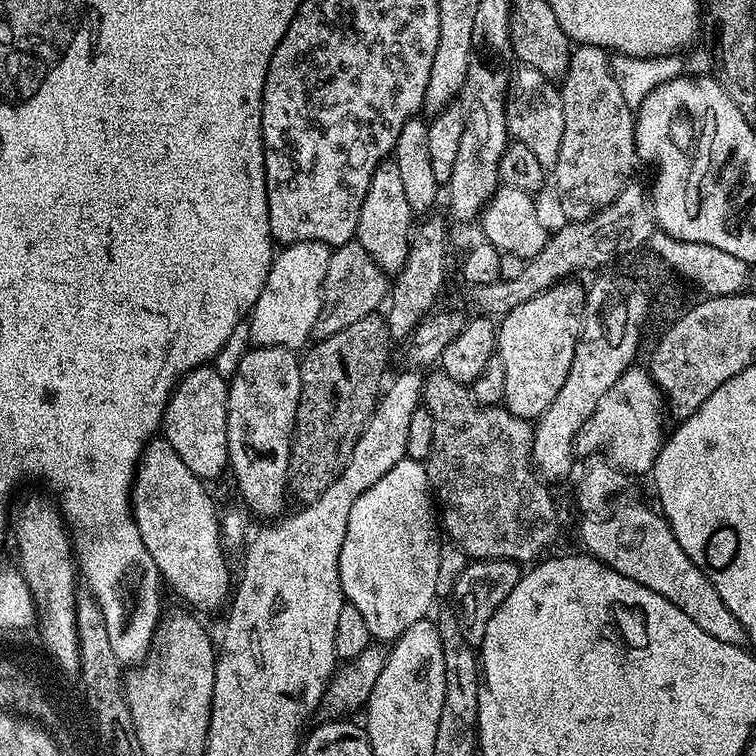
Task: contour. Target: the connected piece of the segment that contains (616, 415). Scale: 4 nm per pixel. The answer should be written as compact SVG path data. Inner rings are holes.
M633 366L621 374L618 382L602 394L598 410L582 426L576 439L577 453L584 458L591 457L603 446L607 459L621 472L640 476L651 473L656 455L664 445L664 416L666 420L666 401L657 384L652 381L652 373L644 366ZM592 452L592 453L591 453Z

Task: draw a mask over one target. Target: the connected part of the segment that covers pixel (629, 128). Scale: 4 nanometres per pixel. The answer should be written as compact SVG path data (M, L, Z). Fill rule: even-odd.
M582 44L572 49L572 57L570 64L566 70L563 80L558 84L560 97L562 98L562 114L566 117L566 122L562 129L562 147L558 149L558 162L555 168L551 169L550 176L556 179L556 196L560 199L560 208L565 212L568 220L585 220L594 215L598 210L602 210L608 204L613 204L618 198L618 194L625 186L630 183L628 176L632 172L632 163L637 163L636 154L636 124L634 121L633 105L626 102L626 98L622 98L622 90L618 87L618 82L612 73L612 61L609 53L603 48L595 48L593 44Z

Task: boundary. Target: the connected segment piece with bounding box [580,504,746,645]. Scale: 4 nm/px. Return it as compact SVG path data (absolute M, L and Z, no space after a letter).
M624 504L605 520L586 521L580 528L580 536L588 547L585 548L587 555L595 556L618 574L646 586L646 590L662 594L666 602L674 602L686 618L698 622L698 626L718 638L718 642L745 643L744 627L730 614L726 602L718 598L718 590L714 590L710 578L706 578L706 574L690 562L686 550L678 546L678 538L674 538L672 527L659 511L651 512L640 504Z

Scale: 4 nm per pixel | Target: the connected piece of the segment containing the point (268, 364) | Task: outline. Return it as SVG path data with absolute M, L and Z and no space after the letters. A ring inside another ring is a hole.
M252 346L249 349L228 380L226 438L230 476L236 479L236 488L244 499L243 507L249 513L276 518L290 500L288 463L302 390L300 360L291 348Z

